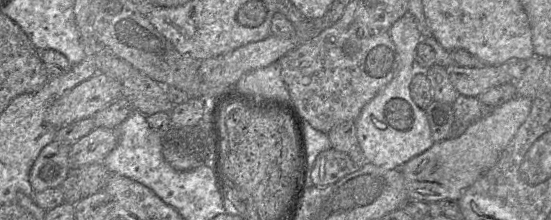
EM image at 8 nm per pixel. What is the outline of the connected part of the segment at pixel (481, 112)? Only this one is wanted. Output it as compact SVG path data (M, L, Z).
M459 94L453 103L455 120L450 137L457 138L462 135L472 123L487 116L493 108L484 104L478 97Z

